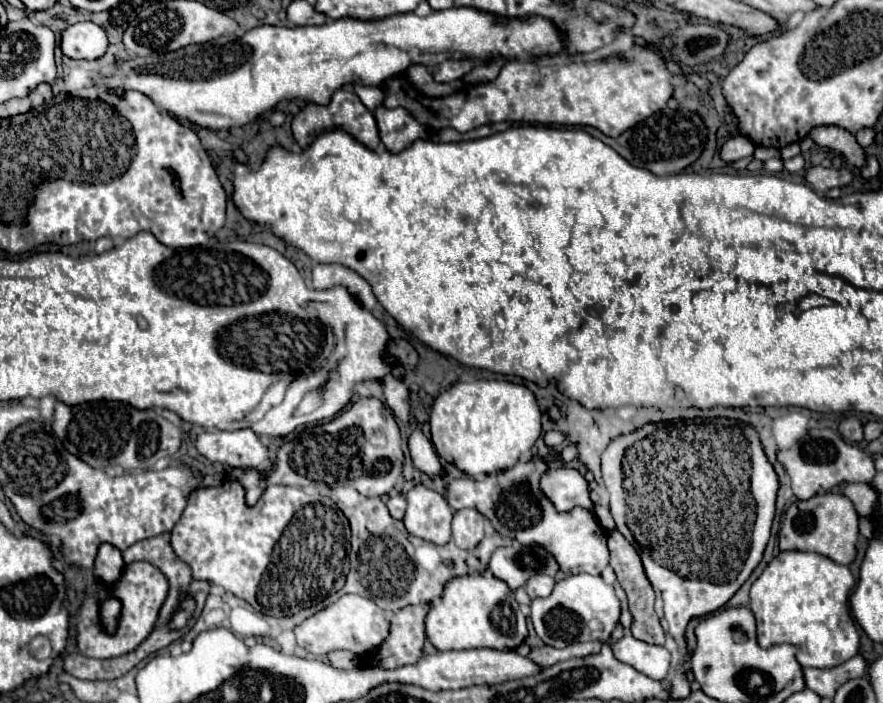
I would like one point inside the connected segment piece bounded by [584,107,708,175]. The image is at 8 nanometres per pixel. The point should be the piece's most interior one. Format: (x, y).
(665, 143)

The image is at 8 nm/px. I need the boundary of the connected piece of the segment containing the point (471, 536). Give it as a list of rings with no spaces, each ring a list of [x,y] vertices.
[[[462,509],[452,519],[452,539],[460,549],[474,549],[484,539],[484,517],[474,509]]]

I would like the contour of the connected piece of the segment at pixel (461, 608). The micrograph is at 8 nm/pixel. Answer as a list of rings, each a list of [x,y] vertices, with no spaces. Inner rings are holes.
[[[486,573],[474,577],[454,577],[446,585],[440,603],[436,603],[426,615],[426,635],[438,651],[474,647],[510,651],[528,637],[528,627],[526,617],[514,599],[514,591],[510,591],[502,579]]]

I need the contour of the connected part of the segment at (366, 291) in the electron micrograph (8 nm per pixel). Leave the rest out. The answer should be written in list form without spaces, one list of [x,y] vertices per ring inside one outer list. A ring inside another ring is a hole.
[[[316,263],[312,269],[312,279],[314,279],[314,289],[330,289],[336,285],[346,287],[350,295],[354,295],[354,299],[358,299],[358,303],[362,303],[362,307],[366,307],[368,311],[372,311],[378,303],[366,279],[362,279],[358,273],[354,273],[344,265]]]

